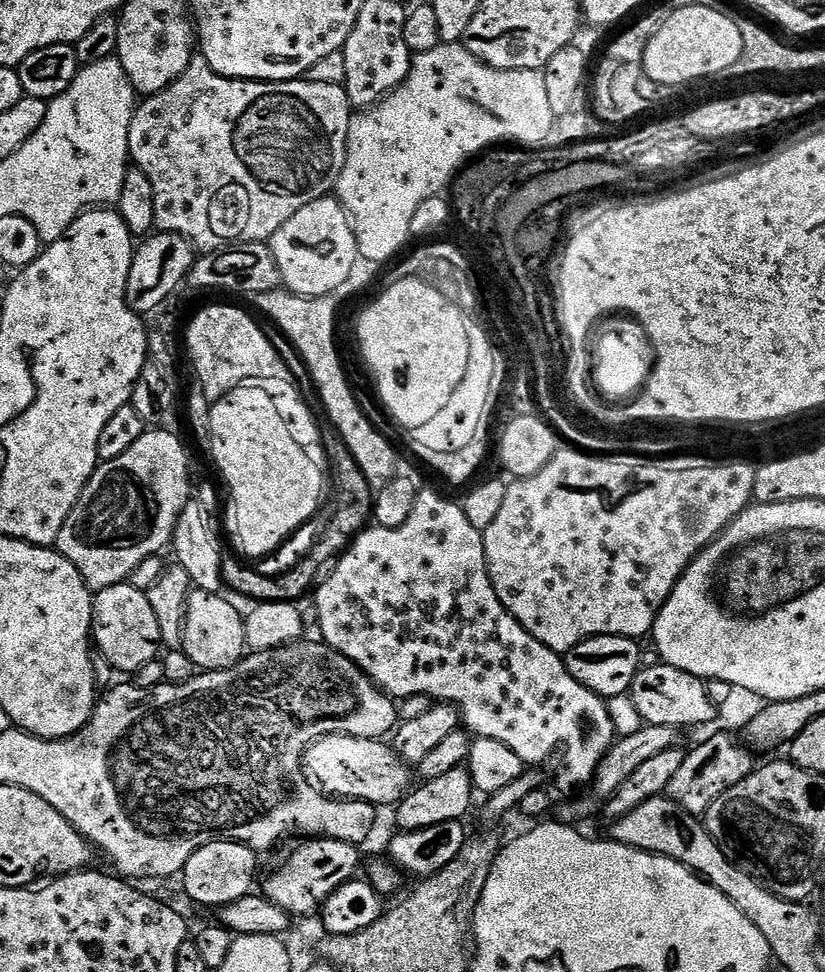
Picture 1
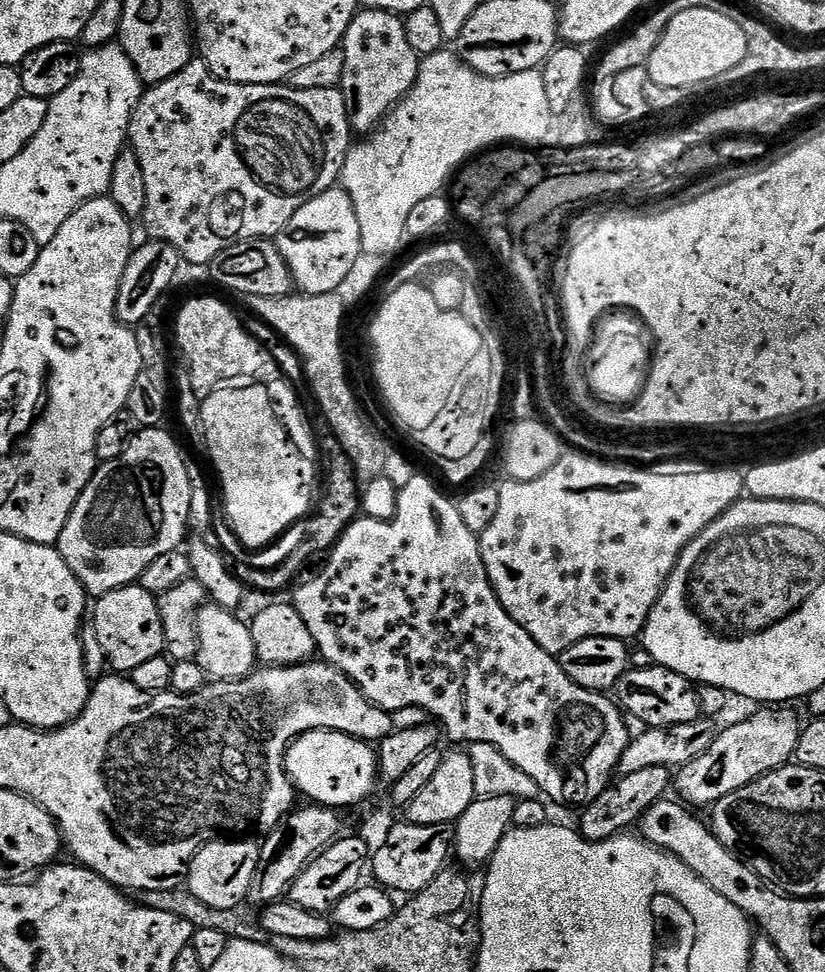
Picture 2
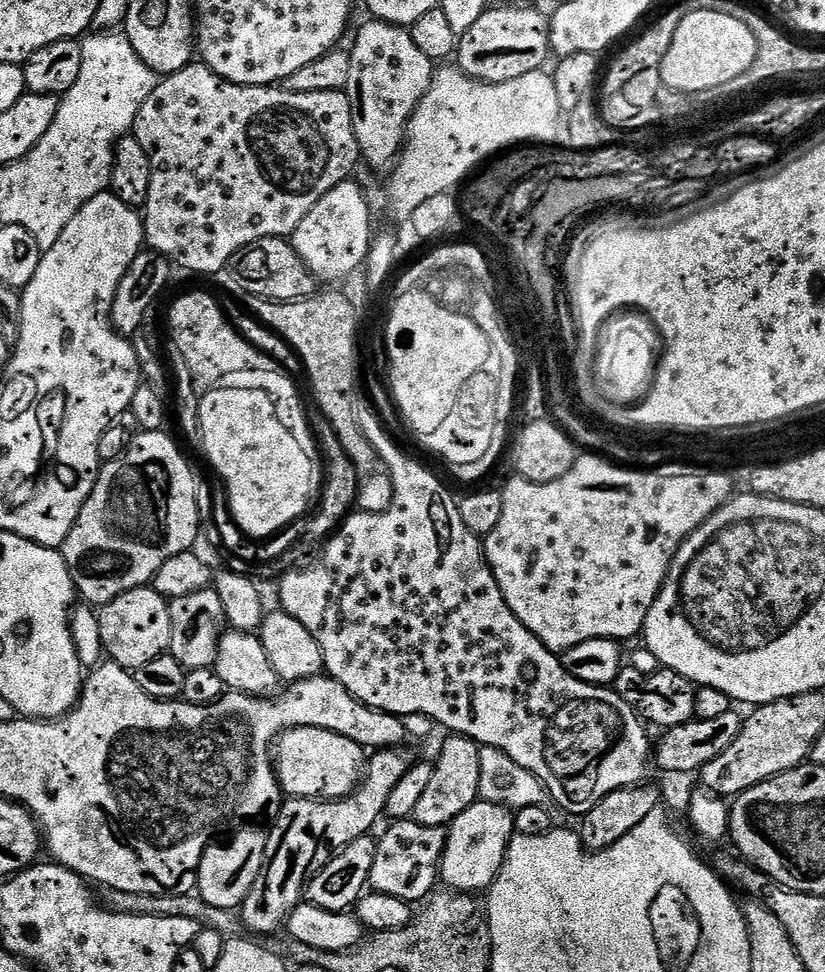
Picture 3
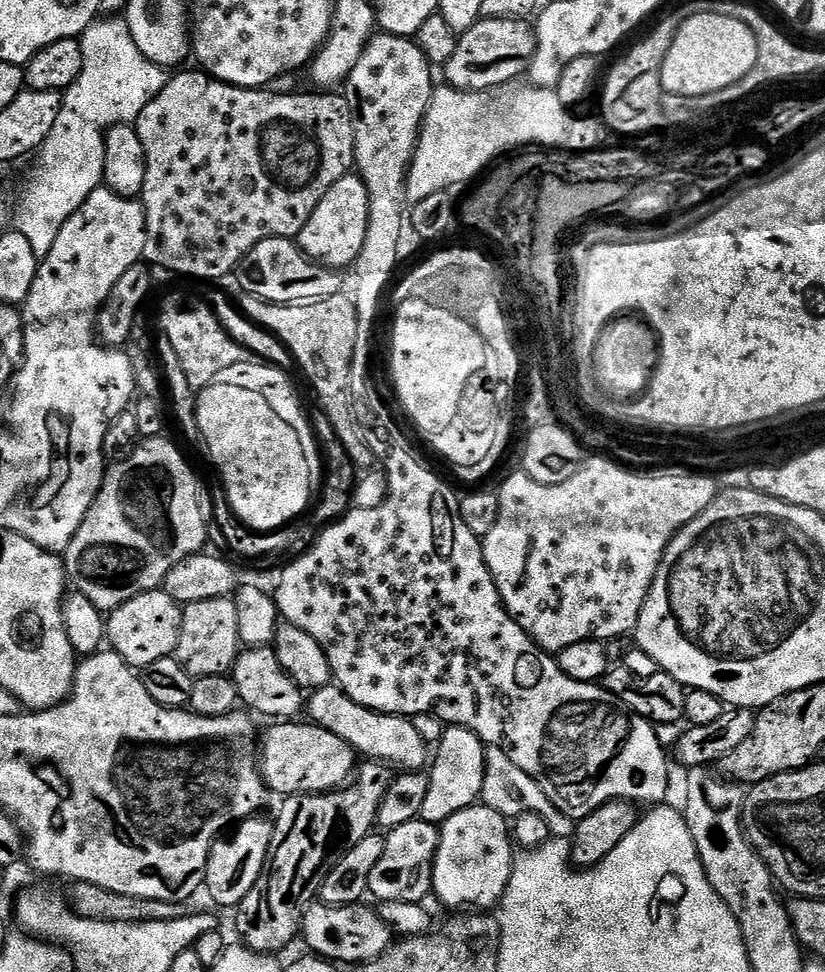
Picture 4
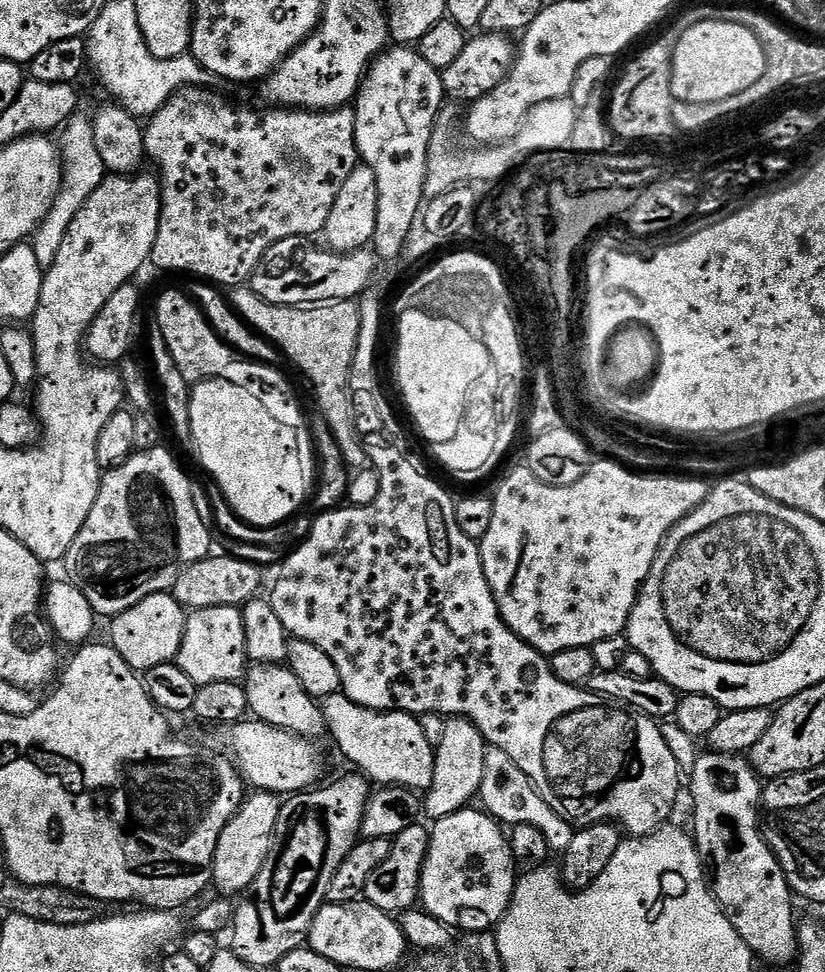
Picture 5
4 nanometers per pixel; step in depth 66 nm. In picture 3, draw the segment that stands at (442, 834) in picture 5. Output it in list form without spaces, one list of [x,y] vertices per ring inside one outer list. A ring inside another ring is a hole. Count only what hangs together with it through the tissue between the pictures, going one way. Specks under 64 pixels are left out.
[[[477,799],[458,818],[454,818],[448,828],[448,841],[444,847],[444,857],[440,859],[440,880],[443,881],[451,891],[465,894],[480,894],[492,887],[492,883],[498,878],[502,870],[502,862],[506,858],[508,843],[516,831],[516,822],[513,809],[503,808],[501,804],[485,802]]]

